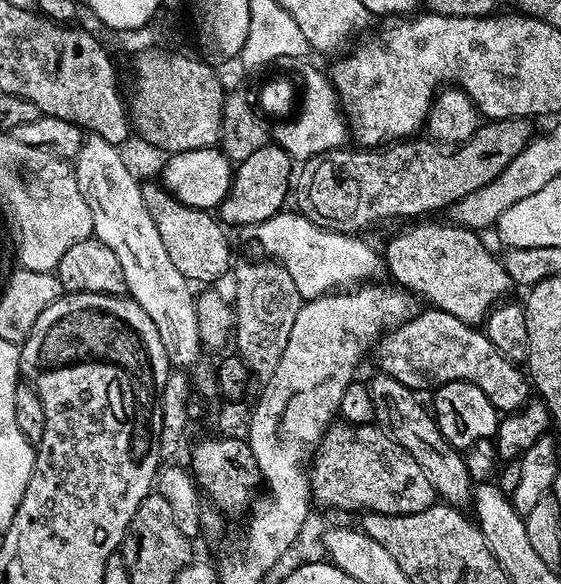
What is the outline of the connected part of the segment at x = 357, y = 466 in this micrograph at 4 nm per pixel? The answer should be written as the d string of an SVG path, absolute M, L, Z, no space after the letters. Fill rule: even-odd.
M334 423L312 457L309 486L316 507L318 504L321 508L334 508L337 512L410 516L423 514L423 510L433 507L439 500L435 486L431 486L431 478L427 478L423 466L419 466L419 462L415 462L415 458L411 458L411 454L407 454L407 450L403 450L403 446L399 446L399 442L384 427L373 424Z

